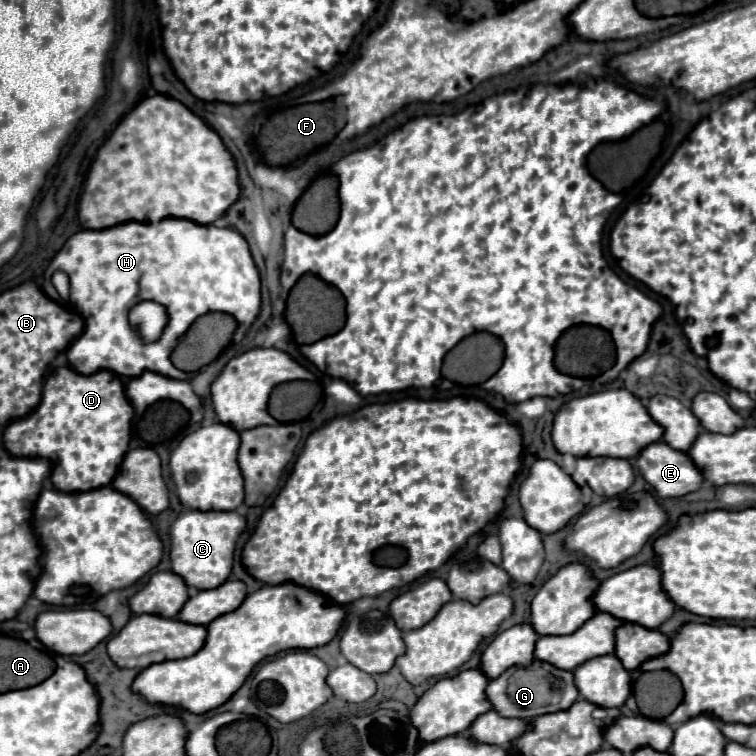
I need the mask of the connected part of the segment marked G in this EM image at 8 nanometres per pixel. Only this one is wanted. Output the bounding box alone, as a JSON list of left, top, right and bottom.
[485,662,573,720]

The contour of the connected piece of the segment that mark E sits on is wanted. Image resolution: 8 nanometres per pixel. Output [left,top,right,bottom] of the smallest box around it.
[633,442,703,498]

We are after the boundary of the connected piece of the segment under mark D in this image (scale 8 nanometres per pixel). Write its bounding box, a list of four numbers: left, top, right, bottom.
[3,368,133,492]

